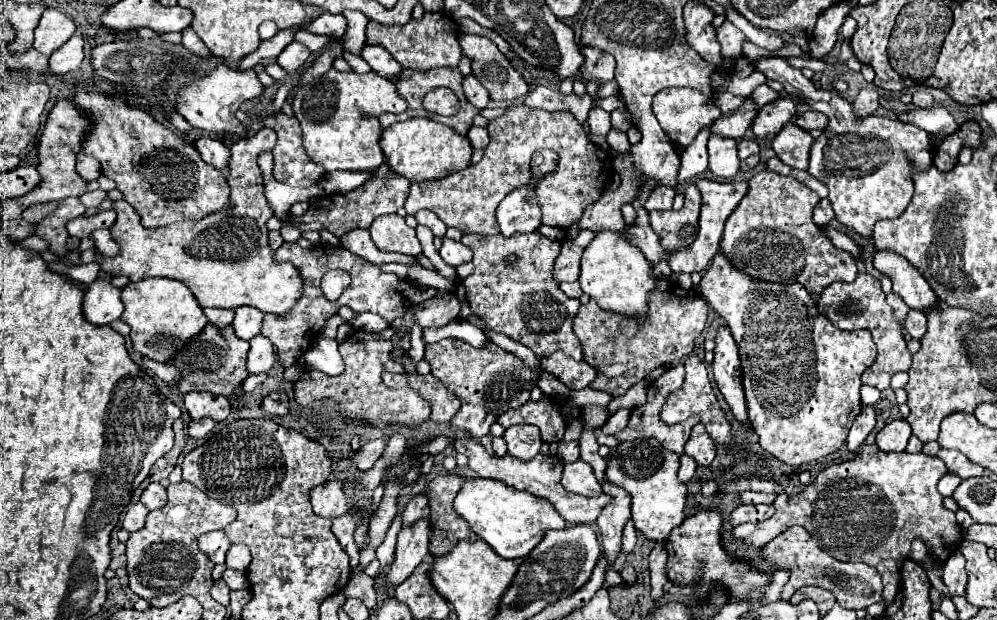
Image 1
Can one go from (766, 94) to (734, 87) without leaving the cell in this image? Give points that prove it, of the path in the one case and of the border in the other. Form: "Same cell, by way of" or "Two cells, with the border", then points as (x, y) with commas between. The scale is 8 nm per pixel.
Two cells, with the border (748, 97), (749, 95), (751, 95), (751, 93), (753, 93), (753, 91), (757, 87), (759, 87), (759, 85), (766, 84)

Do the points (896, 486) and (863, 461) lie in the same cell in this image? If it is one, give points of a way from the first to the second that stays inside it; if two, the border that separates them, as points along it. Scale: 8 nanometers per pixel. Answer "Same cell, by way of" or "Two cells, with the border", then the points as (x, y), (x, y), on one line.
Same cell, by way of (876, 479)

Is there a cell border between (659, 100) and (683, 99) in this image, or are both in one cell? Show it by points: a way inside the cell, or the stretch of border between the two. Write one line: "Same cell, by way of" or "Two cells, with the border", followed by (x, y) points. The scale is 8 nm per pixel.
Same cell, by way of (671, 98)

